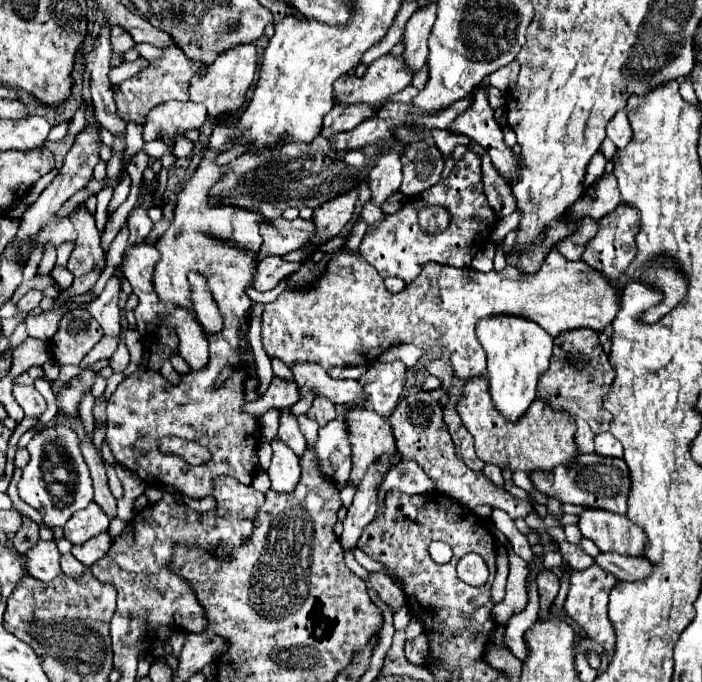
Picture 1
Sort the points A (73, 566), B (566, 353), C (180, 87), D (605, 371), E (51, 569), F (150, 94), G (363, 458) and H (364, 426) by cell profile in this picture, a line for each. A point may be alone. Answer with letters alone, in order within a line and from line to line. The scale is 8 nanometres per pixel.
A
B D
C F
E
G H

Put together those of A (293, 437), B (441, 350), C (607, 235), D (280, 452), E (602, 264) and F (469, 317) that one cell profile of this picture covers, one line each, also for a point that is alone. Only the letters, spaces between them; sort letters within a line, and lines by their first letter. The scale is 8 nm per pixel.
A
B F
C E
D

